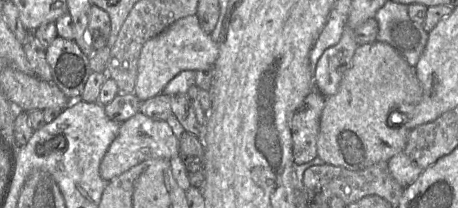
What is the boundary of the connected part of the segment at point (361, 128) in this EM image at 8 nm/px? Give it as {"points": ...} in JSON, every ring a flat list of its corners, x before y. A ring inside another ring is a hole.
{"points":[[380,41,359,45,337,93,325,97,317,137,317,157,325,164,349,170,361,170,381,161,389,161,405,148,411,131,402,123,393,127,390,124,390,113,399,106,414,106,421,101,422,96,423,89,416,76,415,67,410,66,395,48]]}

